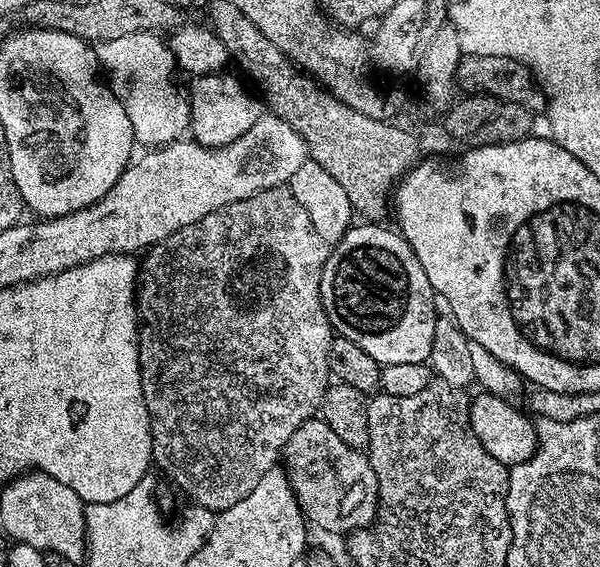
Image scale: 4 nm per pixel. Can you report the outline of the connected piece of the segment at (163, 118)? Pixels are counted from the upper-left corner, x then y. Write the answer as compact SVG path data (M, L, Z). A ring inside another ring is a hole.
M152 31L130 33L118 40L98 42L95 50L107 86L127 109L133 138L142 148L164 147L190 130L191 107L173 84L175 62L172 50L160 34Z

